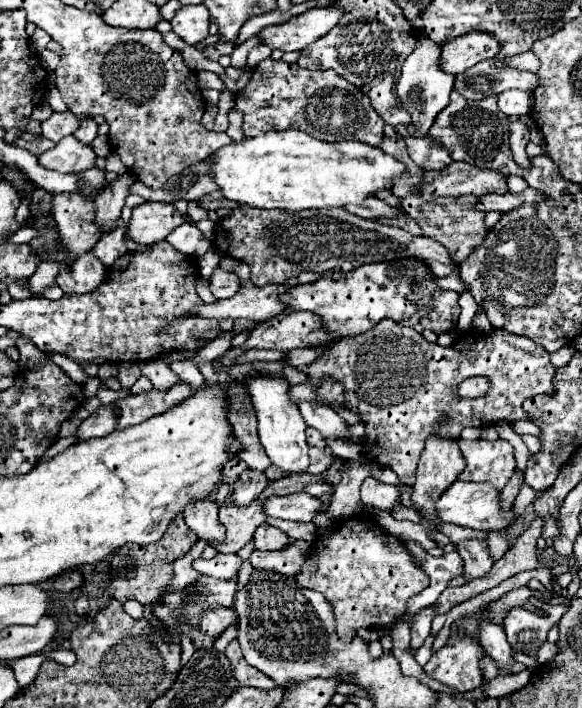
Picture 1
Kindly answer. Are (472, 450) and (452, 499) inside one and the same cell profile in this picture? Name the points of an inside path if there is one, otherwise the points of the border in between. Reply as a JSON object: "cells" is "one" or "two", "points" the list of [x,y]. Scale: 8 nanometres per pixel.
{"cells":"two","points":[[458,480],[476,483],[488,482],[492,483],[492,485],[496,489],[501,490]]}

